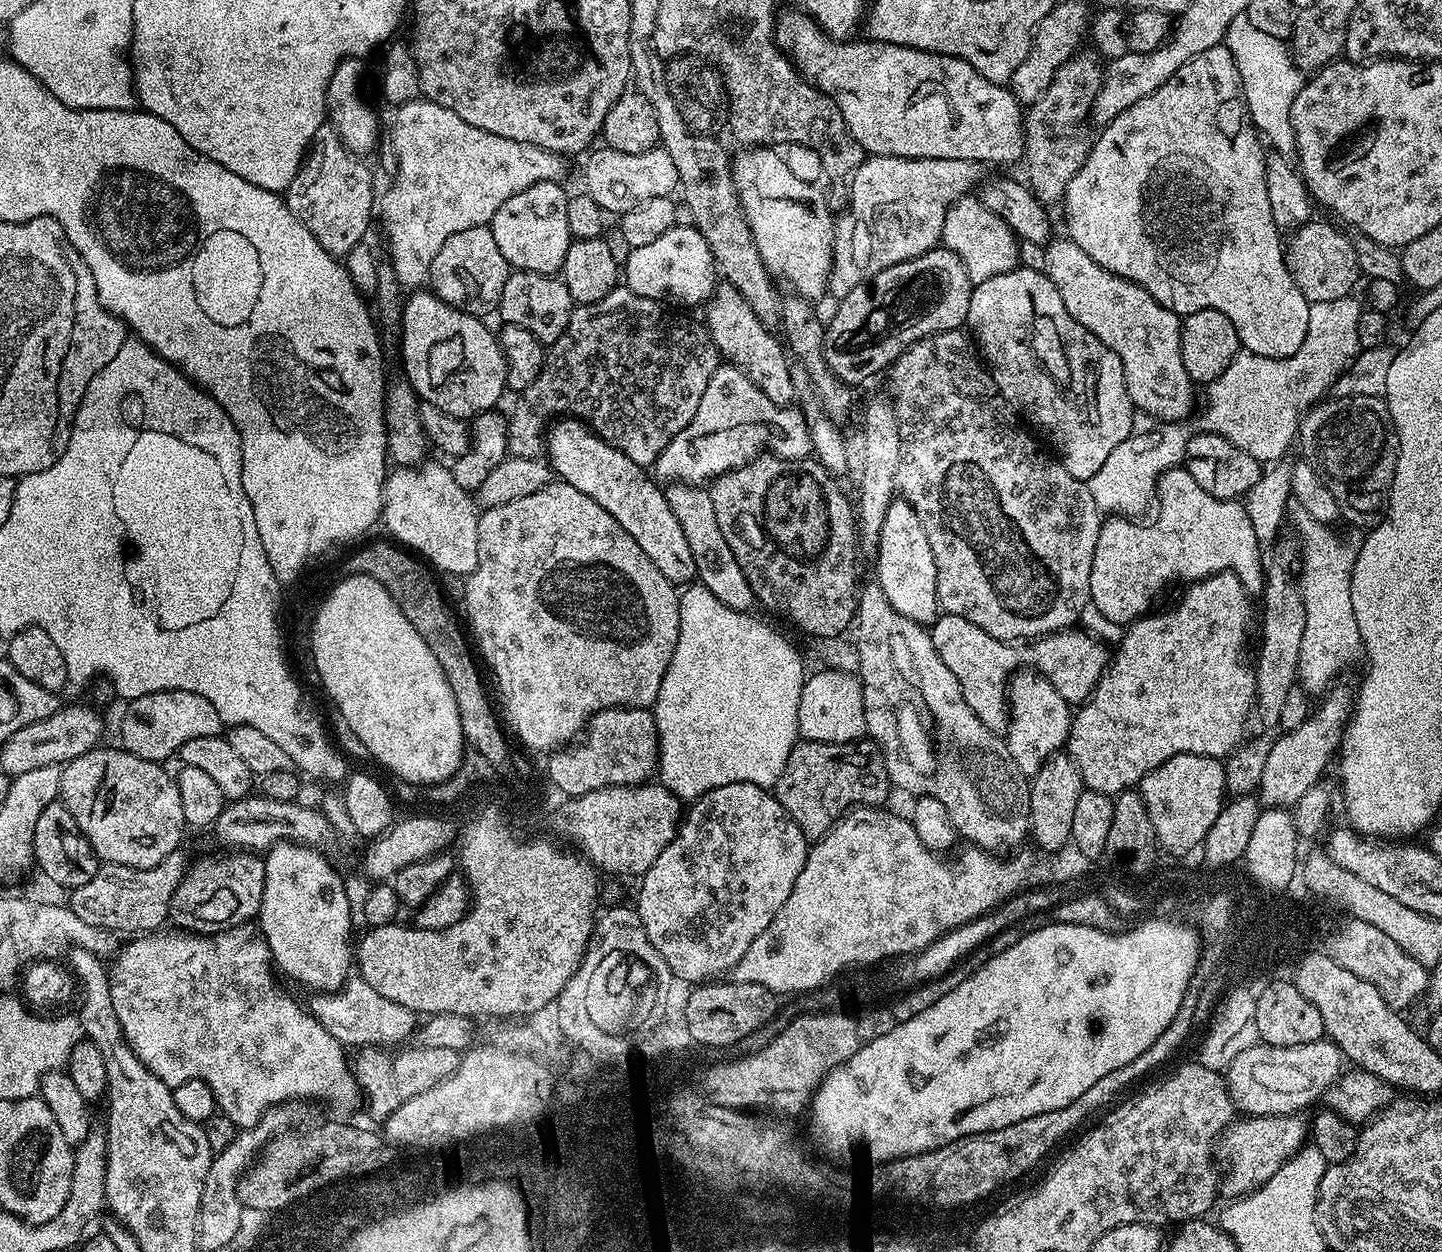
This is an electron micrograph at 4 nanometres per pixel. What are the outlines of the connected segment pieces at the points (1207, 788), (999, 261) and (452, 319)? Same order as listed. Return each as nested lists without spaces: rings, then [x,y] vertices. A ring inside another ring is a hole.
[[[1178,754],[1146,774],[1138,791],[1150,814],[1159,847],[1172,852],[1192,852],[1203,845],[1207,832],[1223,810],[1228,787],[1224,765],[1217,757]]]
[[[972,194],[964,195],[949,206],[940,239],[943,247],[961,259],[974,286],[998,274],[1015,272],[1020,264],[1018,237],[1012,233],[1010,226],[1006,226],[1006,222],[1002,222],[1002,218],[998,218],[998,214],[994,214],[994,210],[986,210],[986,206],[982,206],[979,198]]]
[[[416,290],[403,301],[404,339],[399,355],[404,355],[402,371],[408,376],[413,390],[421,401],[433,403],[446,414],[461,418],[475,418],[497,407],[500,395],[505,394],[507,384],[507,360],[500,346],[497,333],[491,332],[479,316],[471,316],[463,308],[453,308],[442,302],[428,290]]]

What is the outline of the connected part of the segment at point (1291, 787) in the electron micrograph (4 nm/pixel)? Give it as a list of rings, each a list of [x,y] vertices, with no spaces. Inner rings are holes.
[[[1342,682],[1337,683],[1328,689],[1320,701],[1322,701],[1321,704],[1317,703],[1313,707],[1306,718],[1306,722],[1302,722],[1302,726],[1298,726],[1298,730],[1281,731],[1280,736],[1277,735],[1273,739],[1258,789],[1258,799],[1264,808],[1291,809],[1292,805],[1298,802],[1298,798],[1302,798],[1302,794],[1306,794],[1306,790],[1310,790],[1316,784],[1321,783],[1322,777],[1320,775],[1327,770],[1328,763],[1331,760],[1333,763],[1334,757],[1339,753],[1340,743],[1344,741],[1344,727],[1348,724],[1348,717],[1352,715],[1354,707],[1353,689],[1351,687],[1348,689]]]

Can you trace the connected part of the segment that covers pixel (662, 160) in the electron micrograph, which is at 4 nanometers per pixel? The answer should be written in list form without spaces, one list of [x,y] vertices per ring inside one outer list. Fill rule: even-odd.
[[[596,146],[587,156],[583,191],[590,198],[594,198],[594,202],[598,202],[598,206],[603,208],[605,213],[629,212],[634,206],[650,198],[672,196],[677,191],[680,182],[678,170],[674,167],[670,154],[666,154],[662,146],[651,148],[642,154],[622,154],[622,150]]]

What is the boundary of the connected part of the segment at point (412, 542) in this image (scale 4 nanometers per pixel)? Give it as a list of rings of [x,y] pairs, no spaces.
[[[428,463],[419,467],[396,466],[385,476],[382,524],[388,527],[387,535],[393,541],[407,546],[433,569],[441,568],[452,576],[464,578],[478,566],[477,501],[454,482],[445,465],[443,468]]]

